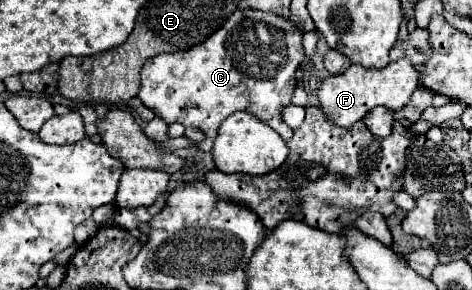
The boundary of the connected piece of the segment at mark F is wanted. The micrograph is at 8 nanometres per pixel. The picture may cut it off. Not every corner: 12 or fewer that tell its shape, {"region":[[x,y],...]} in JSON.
{"region":[[398,60],[380,70],[352,64],[318,94],[346,128],[374,106],[402,110],[418,70]]}

